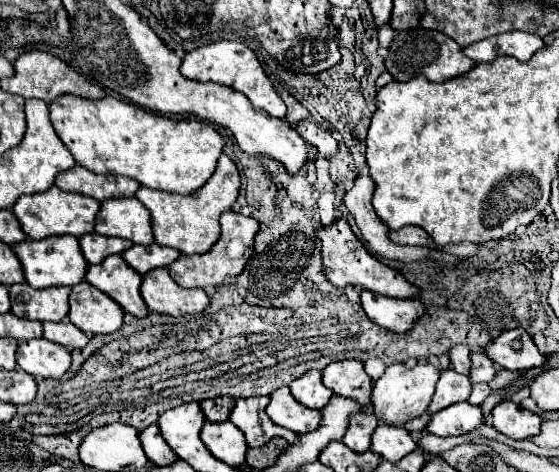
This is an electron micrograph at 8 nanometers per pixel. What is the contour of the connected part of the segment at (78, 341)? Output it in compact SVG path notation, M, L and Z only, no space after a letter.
M60 321L60 323L44 323L44 337L48 341L54 341L68 351L74 351L76 347L86 347L88 337L74 327L70 321Z

